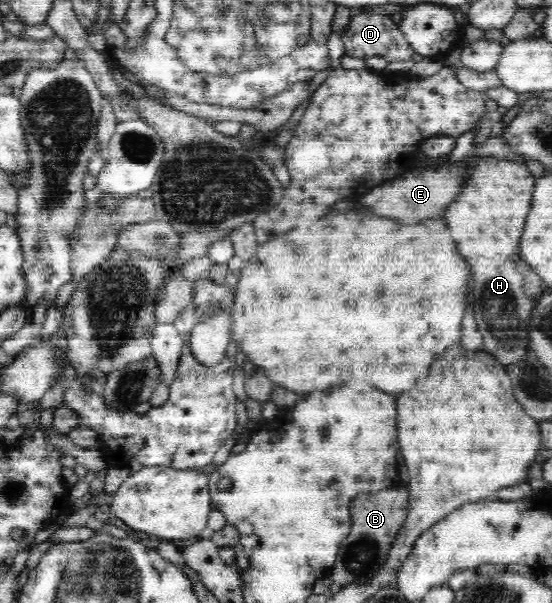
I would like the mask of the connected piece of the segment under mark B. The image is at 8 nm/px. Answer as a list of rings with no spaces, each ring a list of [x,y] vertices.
[[[402,485],[385,488],[377,494],[357,494],[349,506],[351,530],[340,544],[334,565],[328,576],[341,586],[353,582],[369,582],[385,564],[387,554],[395,542],[409,512],[409,493]]]

